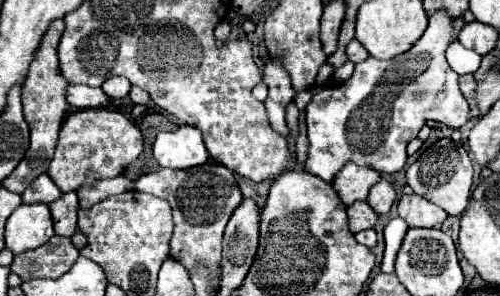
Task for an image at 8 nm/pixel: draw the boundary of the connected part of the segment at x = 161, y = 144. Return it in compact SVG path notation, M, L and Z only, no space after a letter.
M183 124L175 132L159 132L153 144L153 154L159 166L171 170L201 166L209 158L201 132L189 124Z

